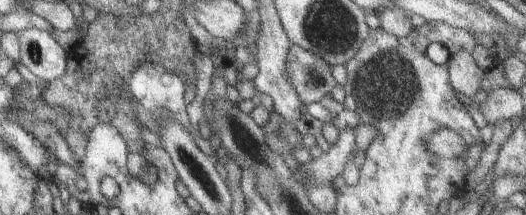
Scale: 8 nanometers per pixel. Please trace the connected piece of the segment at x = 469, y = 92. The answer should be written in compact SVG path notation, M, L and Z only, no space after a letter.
M466 50L453 53L445 63L445 79L452 91L458 94L472 97L481 89L484 78L484 70L478 67L472 54Z

